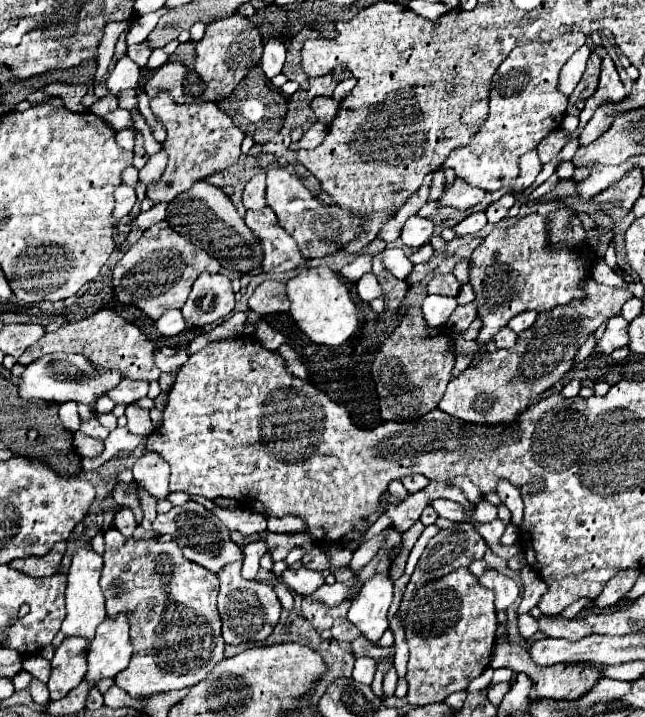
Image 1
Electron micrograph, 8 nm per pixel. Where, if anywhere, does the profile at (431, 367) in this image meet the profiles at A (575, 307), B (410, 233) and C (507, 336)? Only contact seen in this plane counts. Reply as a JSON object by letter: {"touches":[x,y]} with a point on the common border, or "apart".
{"A":{"touches":[443,392]},"B":"apart","C":"apart"}

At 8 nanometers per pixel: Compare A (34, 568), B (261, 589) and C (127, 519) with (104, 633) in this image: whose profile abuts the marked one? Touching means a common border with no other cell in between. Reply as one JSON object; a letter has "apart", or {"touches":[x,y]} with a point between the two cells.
{"A":"apart","B":"apart","C":"apart"}

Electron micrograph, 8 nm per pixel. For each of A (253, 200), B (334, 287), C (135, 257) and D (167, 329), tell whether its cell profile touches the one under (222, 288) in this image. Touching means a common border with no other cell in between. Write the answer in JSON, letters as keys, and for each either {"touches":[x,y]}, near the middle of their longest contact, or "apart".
{"A":"apart","B":"apart","C":{"touches":[195,280]},"D":{"touches":[183,317]}}

